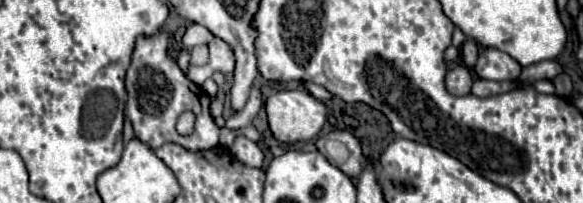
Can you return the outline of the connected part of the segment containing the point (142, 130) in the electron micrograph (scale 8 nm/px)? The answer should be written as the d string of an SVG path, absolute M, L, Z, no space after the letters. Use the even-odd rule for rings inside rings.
M158 31L148 37L140 35L136 39L132 63L126 71L126 91L128 91L126 117L132 121L136 137L148 143L152 149L158 149L164 143L176 143L188 151L214 149L220 141L220 129L210 117L210 97L202 91L200 85L192 83L180 71L174 59L168 57L168 43L170 35L166 31ZM202 99L206 99L206 105L202 103ZM188 109L196 115L196 129L190 137L180 137L176 133L176 121L178 115Z

